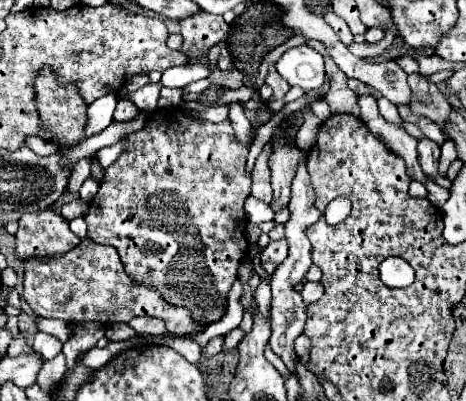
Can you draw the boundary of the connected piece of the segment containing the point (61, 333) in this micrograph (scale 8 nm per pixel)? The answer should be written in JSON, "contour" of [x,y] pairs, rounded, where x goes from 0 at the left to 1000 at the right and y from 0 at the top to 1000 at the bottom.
{"contour":[[[82,791],[82,796],[77,796],[77,805],[82,805],[82,820],[86,820],[86,825],[99,825],[99,830],[116,835],[116,840],[120,840],[120,845],[129,845],[133,855],[142,855],[142,850],[155,840],[155,820],[146,815],[146,805],[142,805],[142,800]]]}

